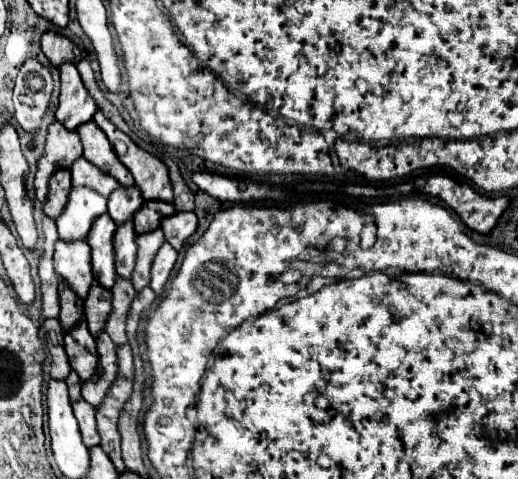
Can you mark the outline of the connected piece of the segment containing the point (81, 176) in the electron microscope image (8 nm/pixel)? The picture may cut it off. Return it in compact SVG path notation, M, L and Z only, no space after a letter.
M83 157L73 163L71 177L73 177L73 187L89 187L103 197L109 197L119 187L119 183L111 175L99 171Z

